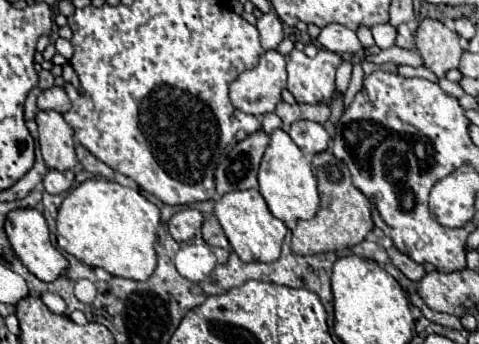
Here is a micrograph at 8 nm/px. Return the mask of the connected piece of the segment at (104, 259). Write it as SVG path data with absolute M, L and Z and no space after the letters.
M92 178L70 190L58 212L58 246L94 268L100 266L112 276L146 280L156 270L156 230L160 224L160 208L144 198L138 190Z

